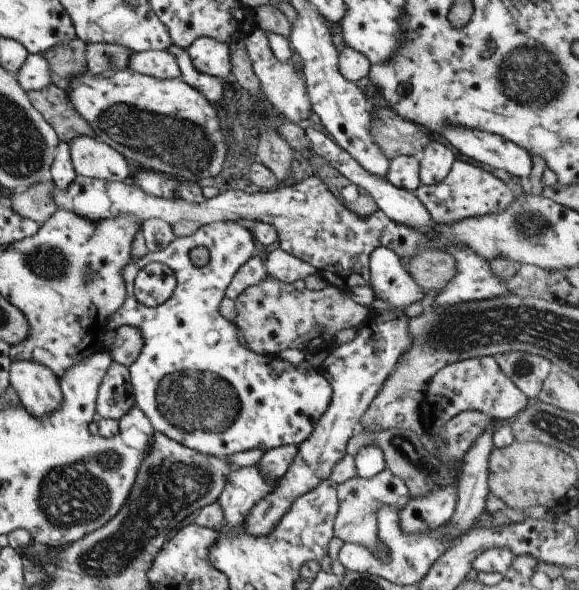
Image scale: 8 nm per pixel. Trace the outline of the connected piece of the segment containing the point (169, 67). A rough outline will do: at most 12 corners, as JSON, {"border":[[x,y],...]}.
{"border":[[169,50],[134,52],[128,66],[135,72],[174,79],[181,76]]}

